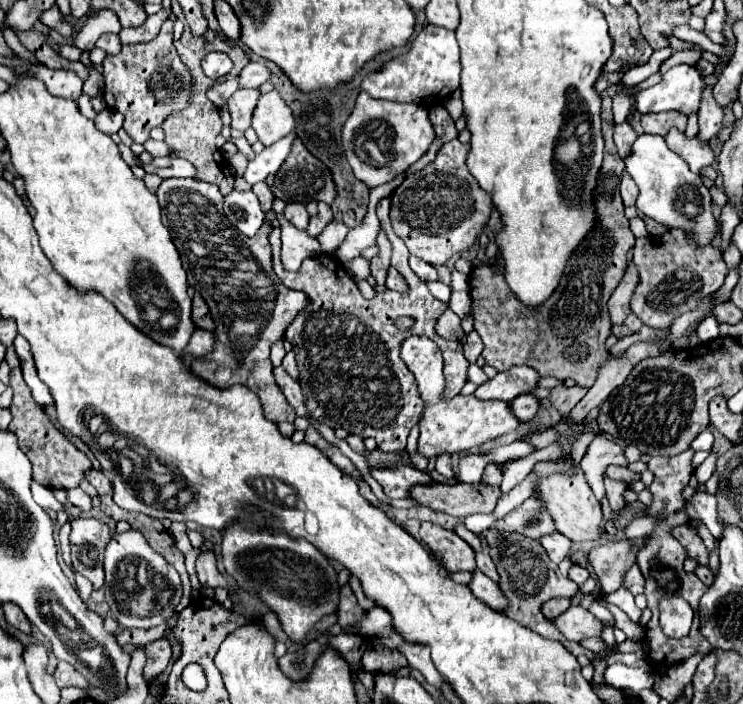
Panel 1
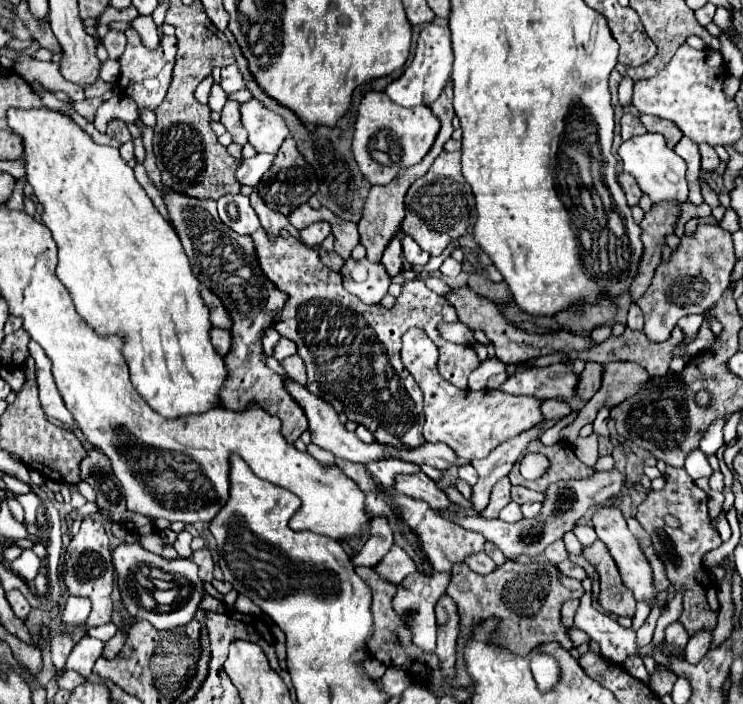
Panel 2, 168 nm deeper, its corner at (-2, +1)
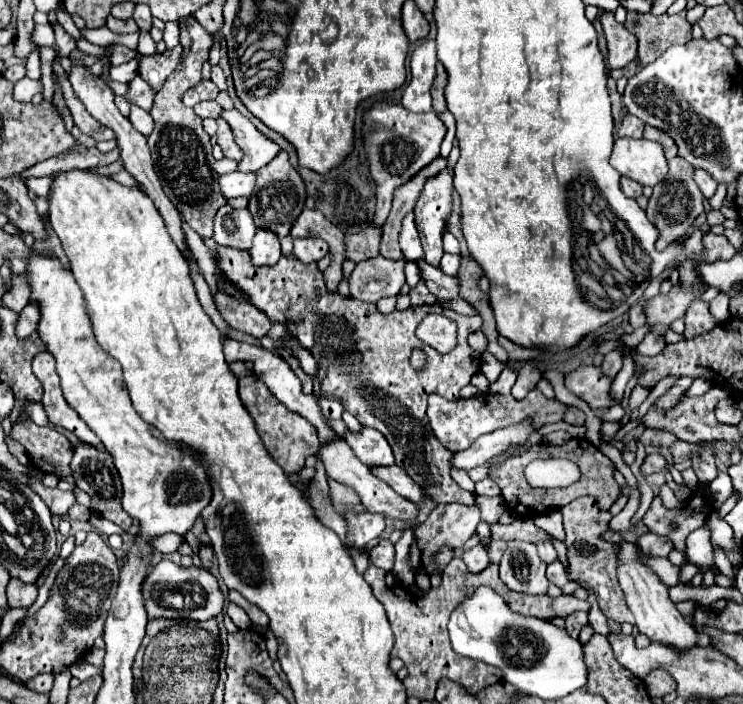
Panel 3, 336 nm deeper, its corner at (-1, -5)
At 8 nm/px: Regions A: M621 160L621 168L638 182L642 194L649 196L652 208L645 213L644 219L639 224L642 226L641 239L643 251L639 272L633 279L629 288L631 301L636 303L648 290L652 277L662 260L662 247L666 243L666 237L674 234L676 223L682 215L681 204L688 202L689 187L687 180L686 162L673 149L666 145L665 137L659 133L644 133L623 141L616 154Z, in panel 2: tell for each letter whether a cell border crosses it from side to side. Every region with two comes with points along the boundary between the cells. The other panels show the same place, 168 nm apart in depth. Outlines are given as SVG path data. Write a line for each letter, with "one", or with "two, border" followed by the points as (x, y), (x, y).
A: two, border (681, 203), (678, 201), (659, 201), (654, 204)

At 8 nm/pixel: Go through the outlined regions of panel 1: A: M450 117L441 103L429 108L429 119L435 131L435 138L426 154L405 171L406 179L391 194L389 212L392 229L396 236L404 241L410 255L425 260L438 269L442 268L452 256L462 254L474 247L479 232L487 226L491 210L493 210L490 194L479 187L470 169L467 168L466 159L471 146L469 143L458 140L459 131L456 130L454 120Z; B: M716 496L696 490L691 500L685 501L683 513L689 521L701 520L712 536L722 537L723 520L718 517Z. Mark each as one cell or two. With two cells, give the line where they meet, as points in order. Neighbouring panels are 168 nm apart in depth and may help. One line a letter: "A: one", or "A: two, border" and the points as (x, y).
A: two, border (457, 138), (455, 137), (444, 143), (437, 150), (434, 158), (423, 168), (406, 175)
B: one

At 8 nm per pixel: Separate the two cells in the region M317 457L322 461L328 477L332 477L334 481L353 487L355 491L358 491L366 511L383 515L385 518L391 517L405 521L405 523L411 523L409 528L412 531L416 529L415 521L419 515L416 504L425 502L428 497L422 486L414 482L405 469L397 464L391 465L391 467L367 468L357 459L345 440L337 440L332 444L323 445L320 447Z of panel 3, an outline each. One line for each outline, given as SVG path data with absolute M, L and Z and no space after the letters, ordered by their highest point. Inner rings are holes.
M337 440L332 444L325 444L320 447L317 457L323 463L323 466L328 477L332 477L334 481L343 483L353 487L355 491L358 491L359 497L362 501L362 505L365 506L366 511L370 513L380 514L393 519L399 519L399 521L405 521L405 523L411 523L409 528L414 531L417 527L415 521L419 515L419 509L417 505L405 497L399 496L395 493L390 485L378 479L376 475L373 475L370 468L367 468L365 464L361 463L359 459L352 452L351 447L347 445L345 440Z
M395 464L391 465L391 467L370 468L370 470L378 479L390 485L395 493L405 497L405 499L409 499L411 502L418 504L428 499L422 486L414 482L414 480L409 477L407 471L399 467L399 465Z

